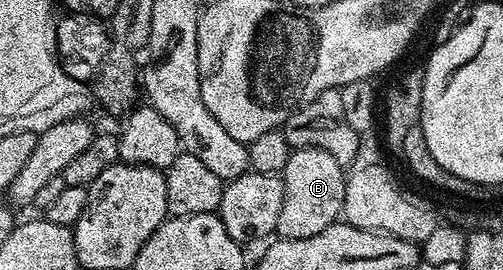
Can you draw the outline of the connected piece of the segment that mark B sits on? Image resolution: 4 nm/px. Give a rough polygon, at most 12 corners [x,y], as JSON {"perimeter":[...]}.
{"perimeter":[[323,148],[294,149],[277,238],[342,217],[347,174]]}

